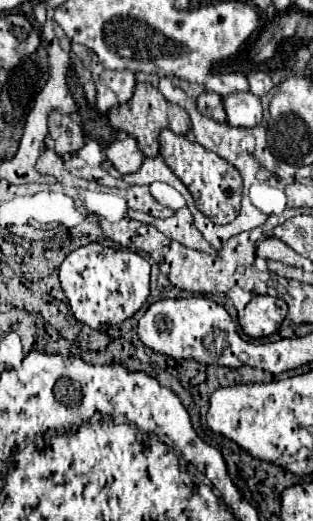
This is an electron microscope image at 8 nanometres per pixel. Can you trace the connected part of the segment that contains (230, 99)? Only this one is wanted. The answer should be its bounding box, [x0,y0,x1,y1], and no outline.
[221,91,263,127]

